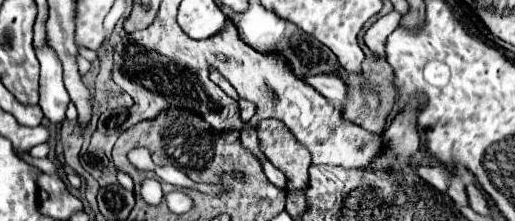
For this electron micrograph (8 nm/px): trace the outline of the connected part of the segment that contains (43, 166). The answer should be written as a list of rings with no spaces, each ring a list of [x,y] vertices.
[[[19,153],[19,155],[21,155],[23,161],[27,161],[27,163],[39,167],[43,173],[53,173],[53,171],[57,171],[57,167],[55,167],[49,159],[35,159],[35,157],[31,157],[29,153]]]

